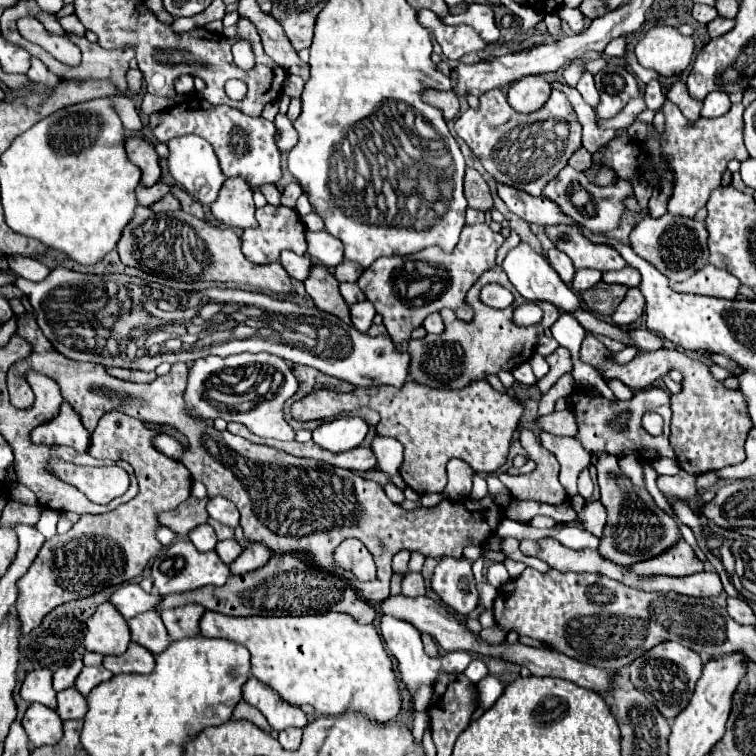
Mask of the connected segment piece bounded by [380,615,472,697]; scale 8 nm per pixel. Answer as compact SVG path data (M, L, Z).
M384 615L382 621L380 621L380 635L382 635L384 643L386 643L386 649L398 661L400 681L404 683L404 689L408 691L410 697L416 695L416 691L418 691L418 687L422 683L434 685L438 675L442 675L442 671L446 671L446 673L462 673L468 667L468 663L472 661L472 655L467 651L452 651L452 653L448 653L448 659L432 659L432 657L428 657L424 653L424 647L422 647L420 631L416 627L412 627L410 623L394 619L394 617L388 617L388 615Z

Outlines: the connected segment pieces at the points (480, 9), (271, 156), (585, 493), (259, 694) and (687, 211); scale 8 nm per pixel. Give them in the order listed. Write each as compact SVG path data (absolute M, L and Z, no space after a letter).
M470 3L464 13L448 15L448 23L450 25L468 25L468 27L472 27L474 31L478 31L478 35L486 43L496 43L498 37L500 37L498 27L494 23L494 13L484 3Z
M190 97L178 103L176 107L166 109L162 113L162 123L154 129L154 137L162 143L190 133L200 135L214 147L216 157L220 161L220 169L226 179L242 177L254 189L264 183L276 183L282 175L280 151L274 143L276 127L264 117L248 117L228 105L212 105L202 97Z
M588 469L583 470L578 477L578 493L585 499L590 499L594 485Z
M250 677L242 689L246 703L254 705L270 723L272 731L280 733L288 727L306 727L308 719L300 707L286 703L272 687L266 687L256 677Z
M664 101L662 113L666 117L664 131L660 133L656 127L652 129L650 137L638 143L638 169L640 171L652 171L660 179L672 171L672 195L668 201L668 213L680 215L680 217L694 217L698 209L702 209L708 203L710 193L720 185L722 175L726 171L726 165L730 159L746 161L750 155L744 147L744 105L732 105L730 111L722 117L706 119L700 117L698 121L690 123L678 105L672 101Z

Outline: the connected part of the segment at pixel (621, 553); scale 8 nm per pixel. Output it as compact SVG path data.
M592 453L592 463L598 469L598 485L600 485L600 499L608 511L608 521L598 545L598 553L604 559L610 559L618 565L638 563L642 559L650 559L664 549L672 547L680 539L678 525L674 519L664 513L646 489L632 485L628 479L620 477L618 457L606 453Z

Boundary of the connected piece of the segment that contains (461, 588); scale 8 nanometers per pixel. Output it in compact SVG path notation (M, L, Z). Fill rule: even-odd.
M442 559L432 575L432 591L458 615L470 615L478 605L478 593L472 577L472 561Z

